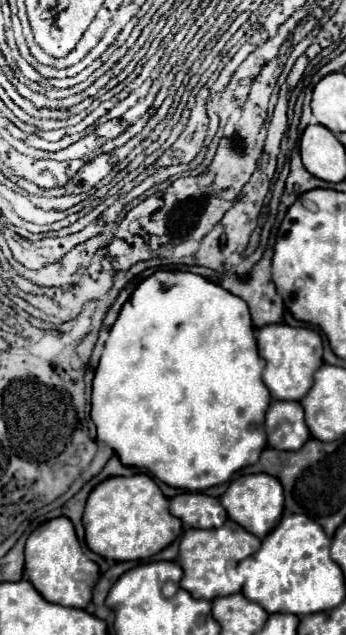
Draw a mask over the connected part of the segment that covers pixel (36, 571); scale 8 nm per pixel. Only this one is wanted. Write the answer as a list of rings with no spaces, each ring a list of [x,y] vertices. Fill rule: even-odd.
[[[53,518],[39,528],[35,528],[24,547],[24,576],[35,584],[35,590],[51,604],[69,608],[87,608],[91,602],[91,592],[95,580],[100,576],[98,565],[85,556],[79,540],[75,538],[75,528],[69,518]]]

